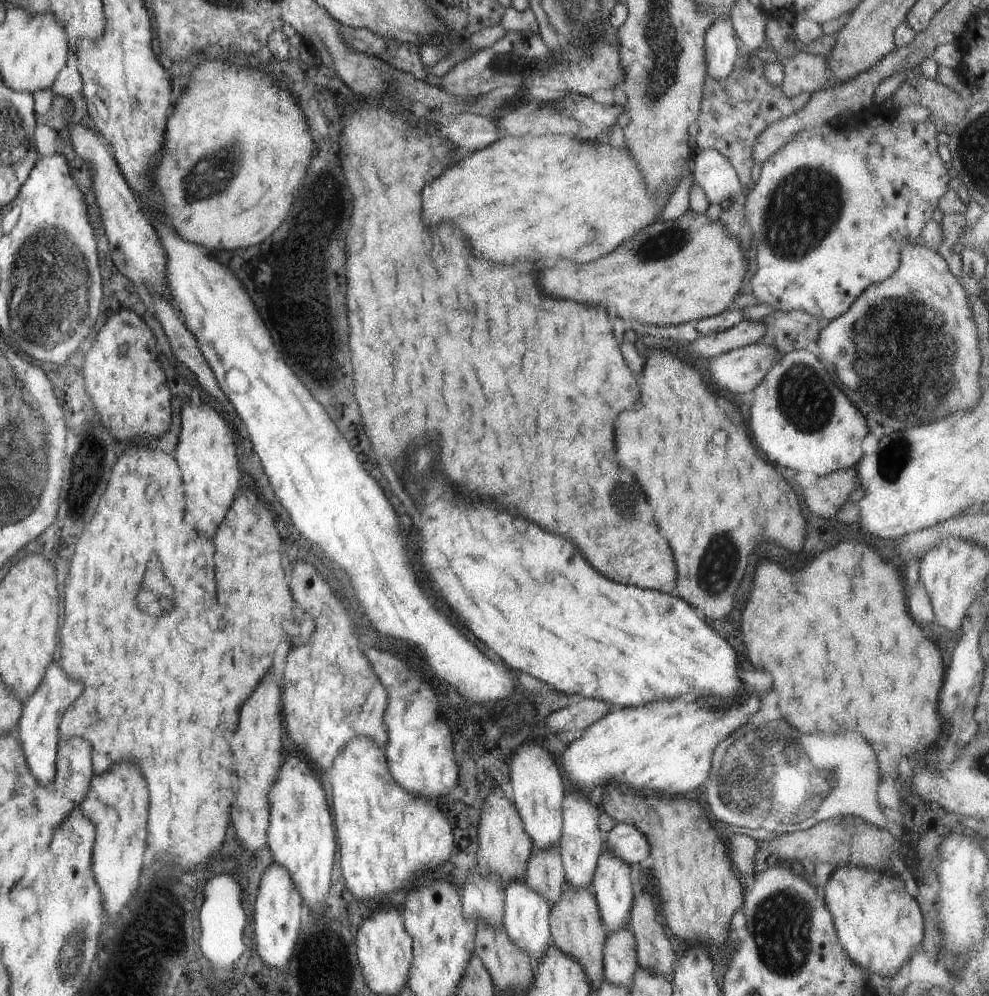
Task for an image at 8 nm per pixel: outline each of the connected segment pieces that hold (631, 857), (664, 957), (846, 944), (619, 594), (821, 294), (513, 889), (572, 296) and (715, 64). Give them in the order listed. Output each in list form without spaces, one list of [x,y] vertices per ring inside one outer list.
[[[616,823],[606,833],[604,850],[613,853],[615,858],[630,867],[649,857],[647,839],[634,826],[623,823]]]
[[[643,891],[638,893],[633,901],[628,929],[635,941],[639,966],[670,980],[675,970],[675,953],[662,924],[656,922],[650,896]]]
[[[846,867],[832,872],[824,885],[824,904],[833,919],[836,937],[845,956],[868,973],[892,979],[906,965],[916,947],[923,945],[923,918],[917,901],[911,898],[904,881],[892,871],[878,873],[861,867]]]
[[[426,448],[426,450],[418,450],[418,454],[414,454],[412,458],[412,466],[414,466],[414,474],[420,474],[424,480],[424,496],[420,498],[418,506],[420,506],[420,542],[422,542],[422,560],[424,566],[430,574],[430,580],[434,584],[434,588],[438,590],[438,594],[450,604],[450,608],[456,612],[456,616],[460,614],[460,620],[472,630],[472,634],[478,636],[478,640],[482,640],[490,650],[494,650],[506,666],[510,666],[512,670],[524,670],[534,678],[542,678],[544,682],[548,682],[550,686],[554,686],[558,692],[564,694],[580,694],[584,698],[596,698],[602,702],[608,702],[612,706],[622,706],[622,708],[638,708],[656,700],[672,700],[672,698],[680,698],[684,694],[692,694],[694,700],[698,698],[712,698],[712,700],[722,700],[728,702],[732,698],[738,696],[740,692],[740,678],[738,678],[738,660],[736,660],[736,652],[730,648],[730,644],[720,638],[704,620],[698,618],[699,611],[695,610],[686,601],[674,594],[664,592],[654,592],[654,590],[640,590],[636,586],[624,586],[624,584],[616,584],[608,578],[604,578],[602,574],[598,574],[580,554],[576,556],[576,548],[566,542],[564,538],[558,538],[556,534],[546,534],[544,530],[540,530],[538,526],[530,526],[530,522],[518,518],[516,514],[510,512],[502,512],[496,506],[462,506],[458,500],[454,500],[452,490],[442,482],[442,478],[438,478],[438,474],[430,472],[430,468],[434,466],[434,450]]]
[[[885,104],[873,105],[869,110],[860,111],[841,120],[838,126],[829,123],[822,127],[810,128],[800,132],[774,156],[770,156],[761,164],[760,177],[755,185],[747,191],[744,218],[750,226],[753,238],[756,240],[756,274],[750,280],[748,291],[758,298],[759,302],[768,304],[774,311],[802,311],[832,320],[842,316],[852,303],[872,284],[884,282],[890,278],[900,266],[900,250],[906,244],[916,244],[920,241],[922,228],[932,219],[932,213],[939,208],[939,200],[948,192],[948,182],[952,173],[944,167],[944,162],[938,154],[938,145],[943,137],[936,131],[934,122],[901,123],[897,119],[897,111],[885,107]]]
[[[523,880],[513,881],[505,888],[505,908],[503,925],[510,943],[526,950],[531,957],[540,961],[546,948],[551,945],[549,930],[550,906],[538,894],[530,891]]]
[[[686,210],[676,220],[656,220],[630,240],[620,244],[608,256],[576,266],[572,262],[560,262],[552,268],[542,268],[538,282],[540,290],[552,298],[564,298],[588,306],[602,306],[606,310],[614,310],[614,314],[622,320],[632,320],[638,324],[656,324],[656,326],[672,326],[685,322],[697,322],[701,318],[712,317],[730,309],[732,303],[743,290],[741,285],[747,272],[745,250],[731,238],[724,228],[722,220],[712,220],[706,214]]]
[[[718,18],[705,34],[707,76],[720,80],[720,78],[736,73],[739,56],[736,32],[734,32],[730,18]]]

